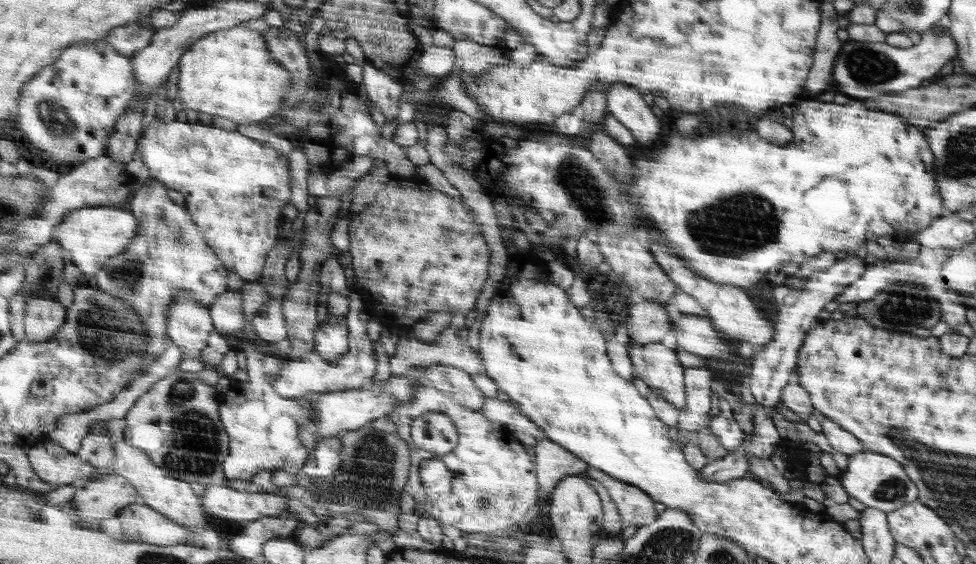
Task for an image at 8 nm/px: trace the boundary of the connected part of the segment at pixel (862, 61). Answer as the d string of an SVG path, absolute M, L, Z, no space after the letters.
M947 31L939 34L922 34L920 43L910 48L894 47L887 43L859 42L849 40L842 48L834 63L833 82L844 94L858 98L876 98L888 92L920 87L924 79L930 79L940 72L944 64L957 56L957 44Z

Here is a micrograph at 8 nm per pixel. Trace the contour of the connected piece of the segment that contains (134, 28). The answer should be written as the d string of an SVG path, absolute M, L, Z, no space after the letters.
M133 23L112 31L107 41L110 42L110 45L114 46L120 54L134 57L152 45L152 39L154 39L156 32L157 30L148 30L148 28L142 28L138 23Z

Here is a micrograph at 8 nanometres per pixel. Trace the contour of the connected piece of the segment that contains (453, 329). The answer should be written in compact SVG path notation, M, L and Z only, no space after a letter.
M457 311L451 318L448 328L443 330L440 336L437 336L437 341L423 342L415 337L401 338L396 345L396 353L390 356L390 372L391 376L398 376L406 372L414 366L423 366L424 364L445 364L459 368L470 374L477 374L479 377L486 373L483 363L483 358L479 351L473 352L467 340L462 340L459 337L459 332L465 327L465 315L461 311Z

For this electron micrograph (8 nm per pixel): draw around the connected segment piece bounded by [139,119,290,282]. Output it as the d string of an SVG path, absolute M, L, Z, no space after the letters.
M151 119L150 125L144 128L144 135L140 139L139 151L145 156L146 164L151 168L151 173L154 177L162 182L165 182L169 188L179 190L186 196L188 209L193 214L193 219L201 226L201 231L207 236L210 246L221 257L222 262L230 270L238 273L238 276L247 282L257 282L261 277L260 270L265 268L264 260L268 260L270 251L274 248L274 242L278 238L278 226L280 226L280 208L284 208L286 204L290 203L290 176L288 176L288 160L287 156L282 156L275 149L264 146L264 144L248 138L246 135L240 134L238 131L224 130L215 125L206 125L201 122L166 122L164 120Z

